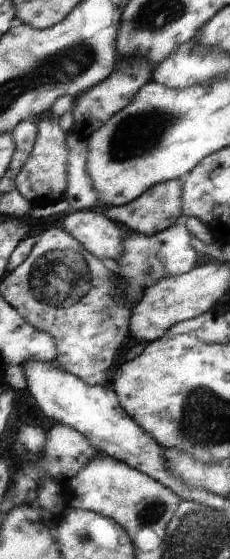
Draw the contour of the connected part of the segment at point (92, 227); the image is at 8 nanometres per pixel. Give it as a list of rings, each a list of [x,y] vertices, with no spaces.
[[[82,209],[67,212],[64,231],[78,239],[90,254],[103,260],[118,260],[124,250],[124,230],[118,228],[113,220],[96,210]]]

